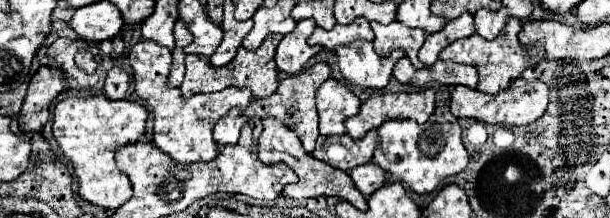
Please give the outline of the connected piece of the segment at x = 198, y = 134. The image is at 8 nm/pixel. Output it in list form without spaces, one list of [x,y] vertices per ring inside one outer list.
[[[139,41],[129,53],[129,63],[135,73],[135,91],[153,111],[153,119],[155,119],[153,143],[183,165],[197,161],[213,161],[219,153],[219,145],[213,139],[215,123],[229,109],[247,107],[253,99],[251,89],[227,87],[217,93],[193,95],[187,99],[181,95],[181,89],[173,89],[167,85],[169,61],[171,61],[171,51],[167,51],[167,47],[161,47],[153,41]]]

